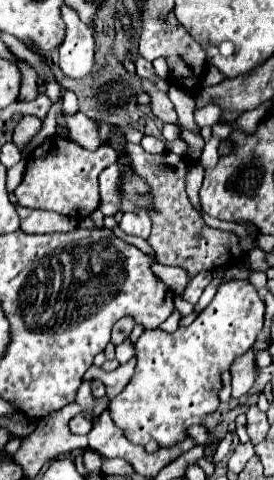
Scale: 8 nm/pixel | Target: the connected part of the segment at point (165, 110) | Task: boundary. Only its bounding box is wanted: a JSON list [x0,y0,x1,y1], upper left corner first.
[144,81,178,123]

